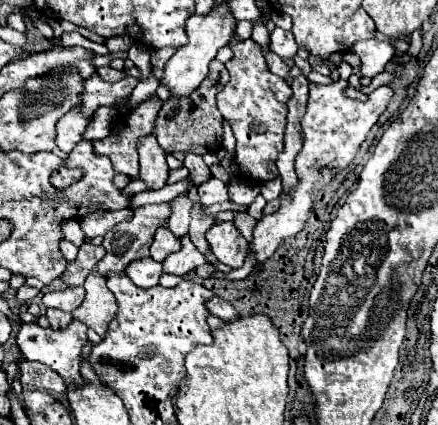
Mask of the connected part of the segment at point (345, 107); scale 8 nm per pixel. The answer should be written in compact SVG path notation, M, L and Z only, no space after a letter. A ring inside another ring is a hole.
M340 62L336 66L340 78L328 86L324 84L310 84L310 94L308 94L308 110L302 118L302 150L296 154L294 168L298 174L298 184L292 186L288 192L280 192L280 208L264 216L256 228L254 228L254 240L252 248L256 252L258 262L268 260L276 248L288 240L296 238L302 228L306 226L310 214L312 214L312 204L314 198L320 192L320 186L330 184L338 172L348 168L352 164L356 152L360 150L362 142L366 140L370 128L378 122L378 116L386 110L390 98L392 98L392 88L390 86L380 86L370 94L368 102L358 102L350 100L342 94L342 90L348 84L348 76L352 74L352 66L348 62ZM338 166L338 168L336 168ZM334 168L334 170L332 170Z

